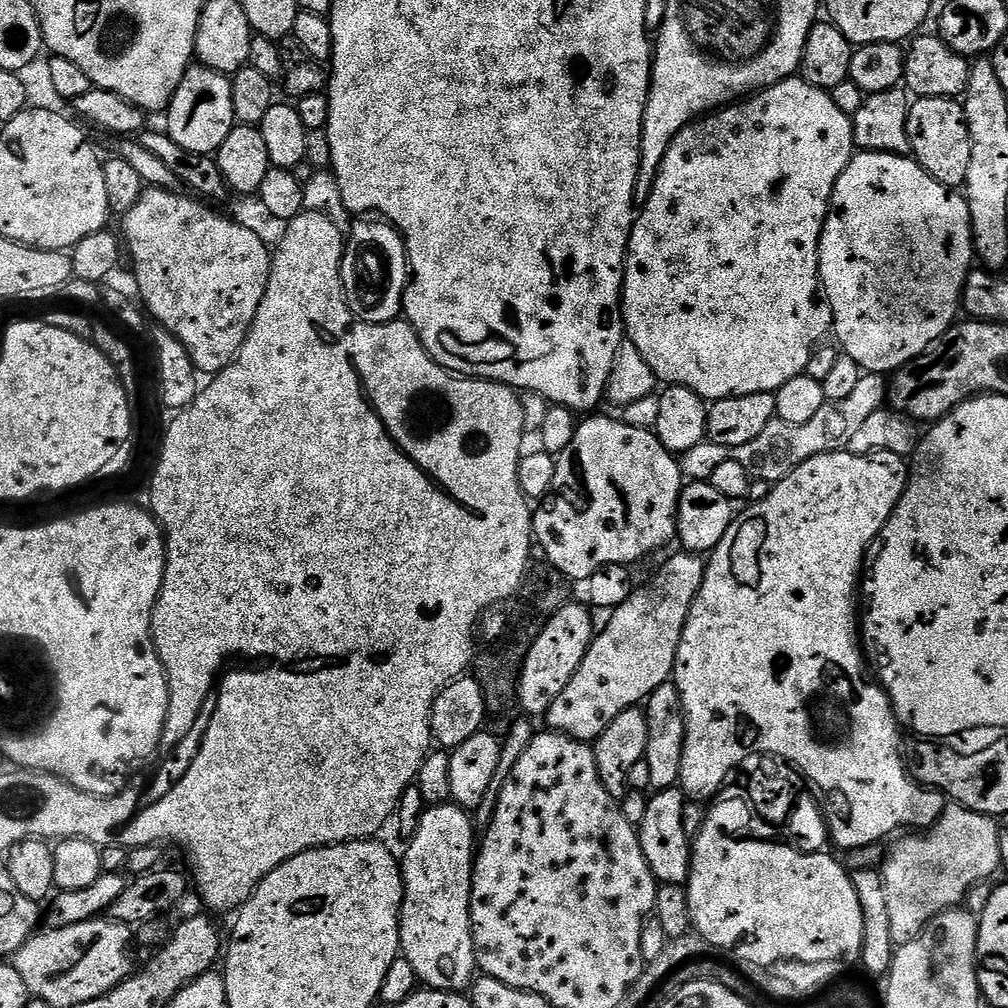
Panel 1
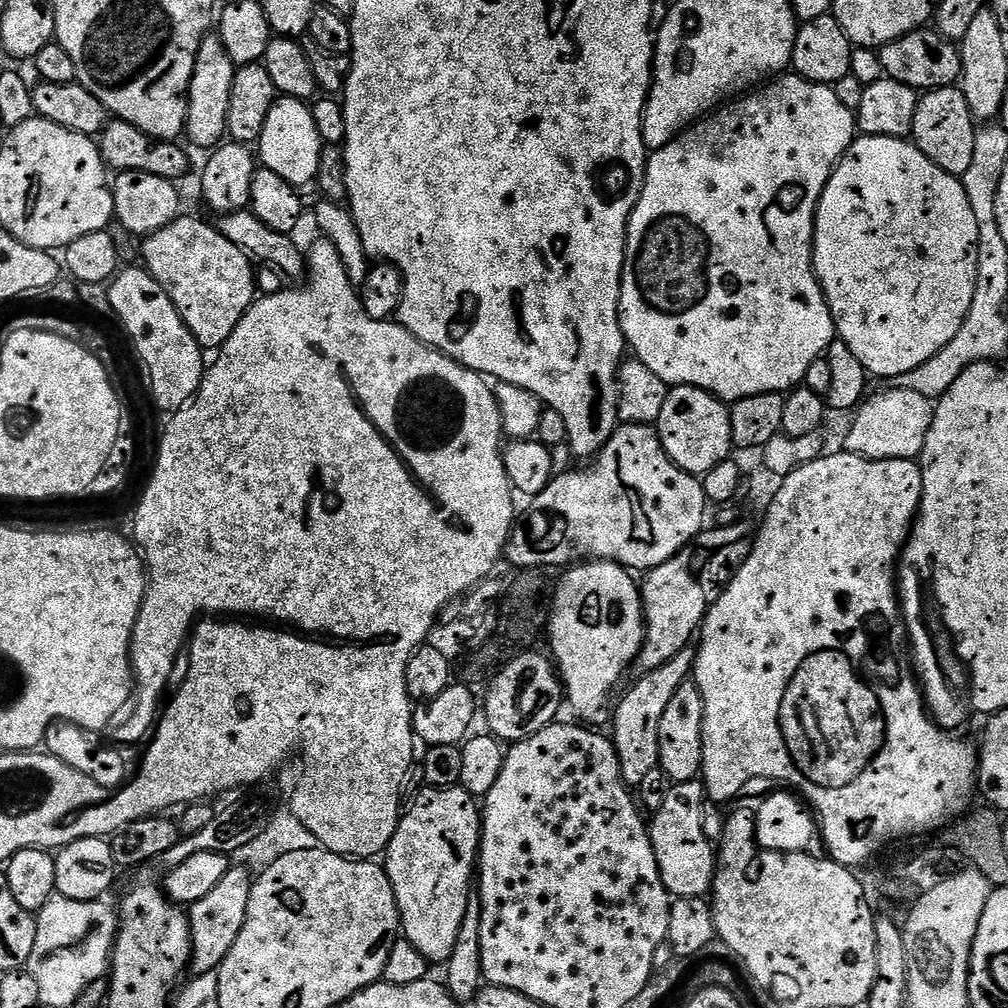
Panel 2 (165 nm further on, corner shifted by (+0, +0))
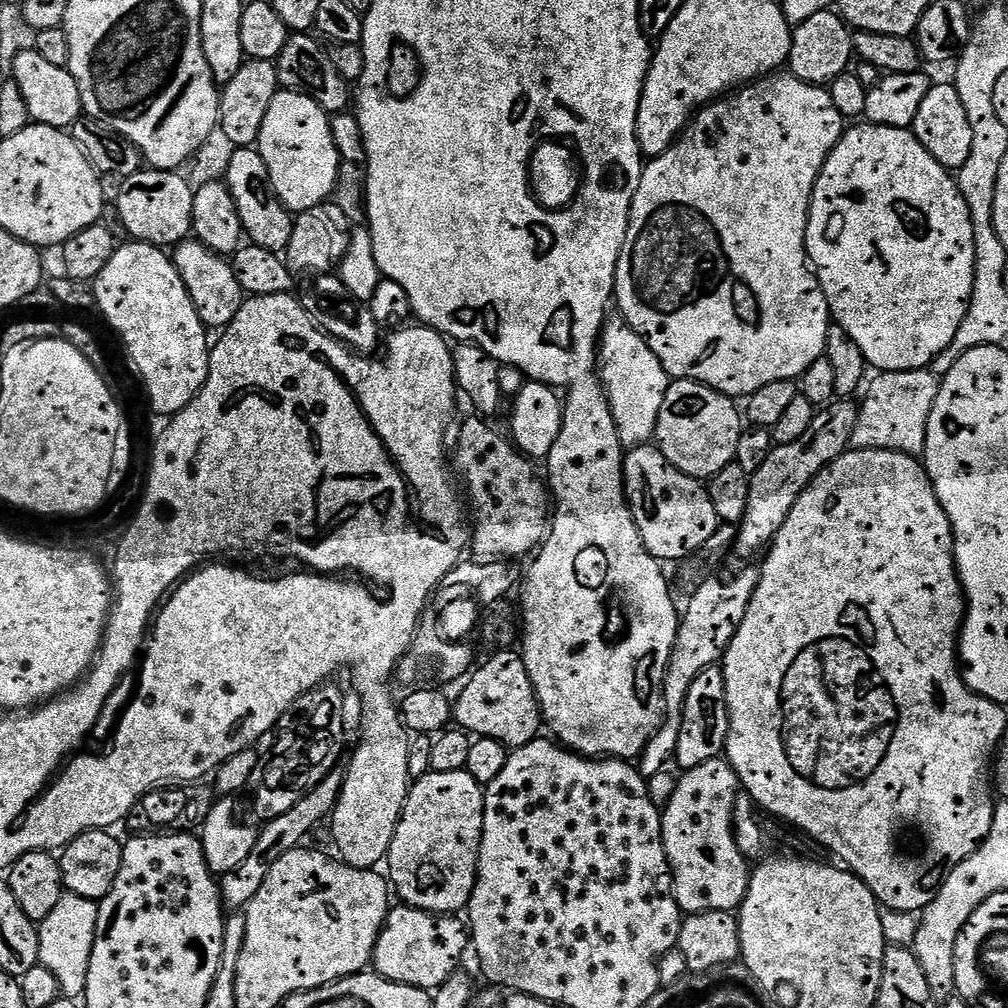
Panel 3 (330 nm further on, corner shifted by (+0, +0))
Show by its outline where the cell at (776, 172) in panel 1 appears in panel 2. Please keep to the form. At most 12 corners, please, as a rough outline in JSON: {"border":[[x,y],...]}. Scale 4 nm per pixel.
{"border":[[784,74],[649,155],[620,325],[664,384],[803,385],[857,135]]}

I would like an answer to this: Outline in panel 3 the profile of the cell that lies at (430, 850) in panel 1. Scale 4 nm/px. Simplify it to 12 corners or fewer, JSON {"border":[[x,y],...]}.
{"border":[[466,770],[409,787],[386,857],[395,895],[467,909],[484,788]]}

